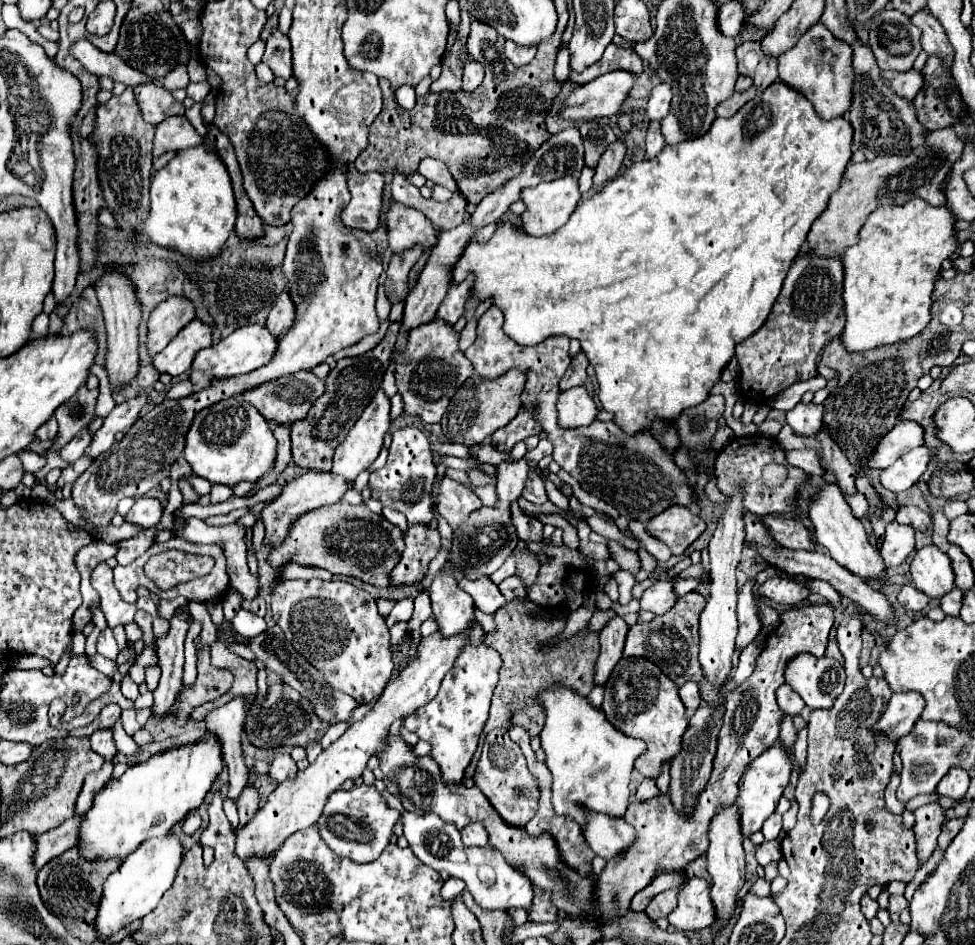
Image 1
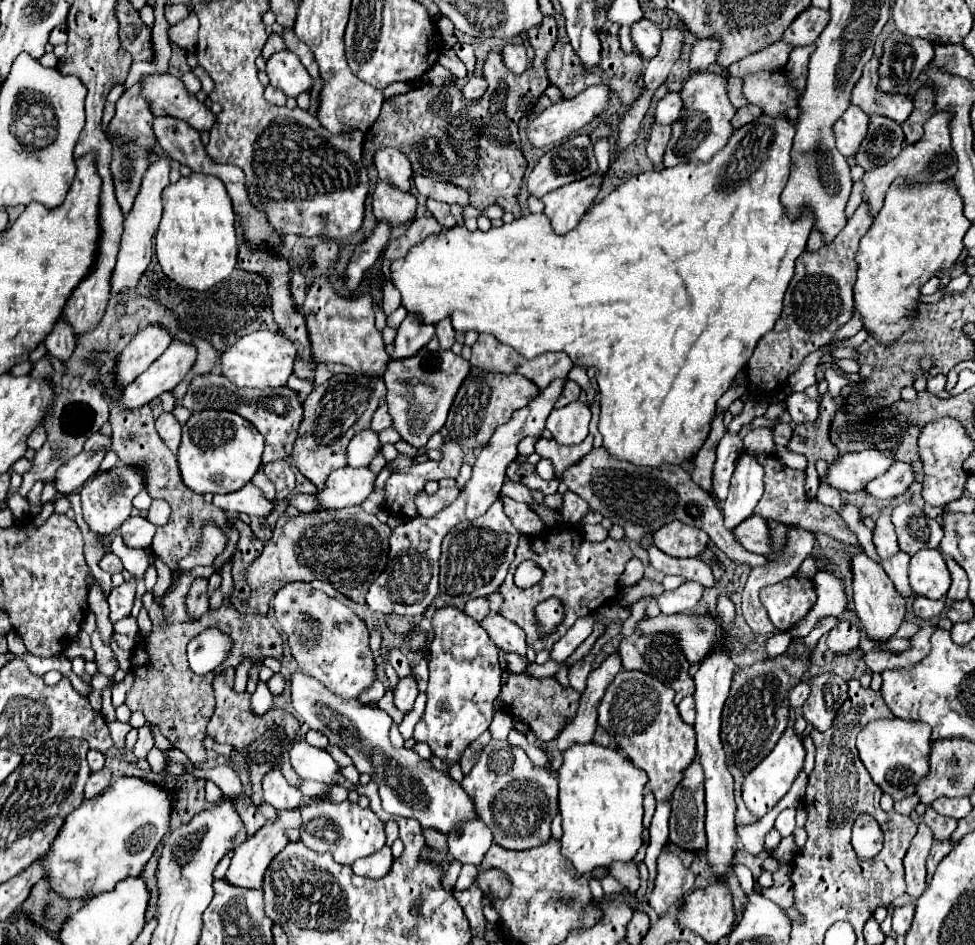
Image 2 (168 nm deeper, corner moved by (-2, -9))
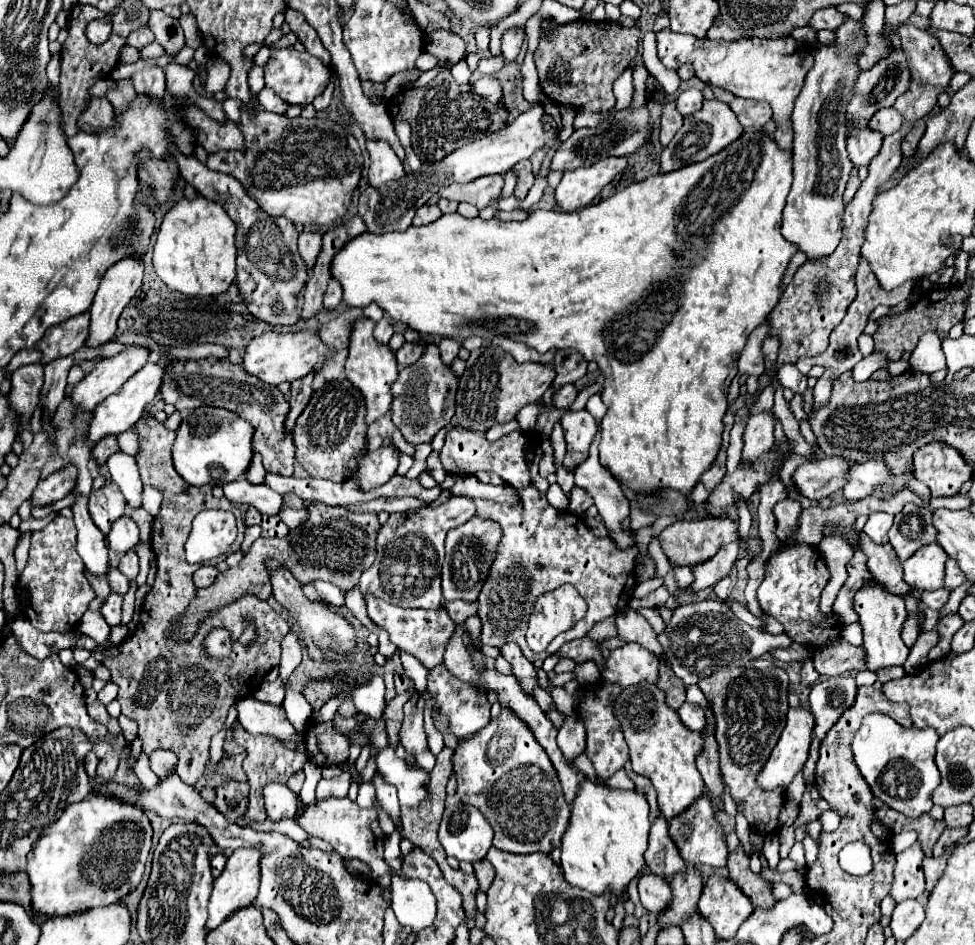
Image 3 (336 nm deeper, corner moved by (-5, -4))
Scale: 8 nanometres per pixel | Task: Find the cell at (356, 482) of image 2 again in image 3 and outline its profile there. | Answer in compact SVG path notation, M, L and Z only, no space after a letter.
M381 445L377 451L367 453L355 471L355 479L363 489L385 485L397 471L399 451L393 445Z

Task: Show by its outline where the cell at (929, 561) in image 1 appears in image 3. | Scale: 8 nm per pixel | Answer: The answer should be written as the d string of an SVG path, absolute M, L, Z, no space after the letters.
M937 543L921 547L903 563L903 579L915 591L931 591L943 587L947 553Z

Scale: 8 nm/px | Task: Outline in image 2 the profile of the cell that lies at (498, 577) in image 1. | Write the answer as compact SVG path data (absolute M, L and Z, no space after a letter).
M478 596L478 598L474 598L474 600L468 600L468 602L466 602L464 612L466 612L468 616L472 616L474 620L478 620L478 622L480 622L480 620L490 612L490 602L488 602L488 598L486 598L486 596Z

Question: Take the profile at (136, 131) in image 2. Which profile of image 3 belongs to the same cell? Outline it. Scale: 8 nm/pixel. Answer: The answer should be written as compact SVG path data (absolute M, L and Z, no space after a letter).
M161 67L137 71L133 75L133 85L137 93L151 95L155 99L163 99L165 97L165 71Z

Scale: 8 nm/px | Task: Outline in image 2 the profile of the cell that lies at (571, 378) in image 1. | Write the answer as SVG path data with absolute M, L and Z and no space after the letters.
M568 380L568 382L564 384L562 396L560 396L560 398L558 398L558 402L556 402L556 408L562 408L562 406L566 406L566 404L570 404L570 402L578 400L578 396L580 396L580 386L578 386L576 382Z

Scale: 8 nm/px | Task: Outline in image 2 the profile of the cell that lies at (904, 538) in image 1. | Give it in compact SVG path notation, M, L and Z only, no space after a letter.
M880 514L878 520L876 520L874 544L876 544L878 554L880 554L884 560L888 560L888 558L892 558L894 554L900 552L898 542L896 542L896 536L894 536L894 524L890 522L890 516L888 516L888 514Z

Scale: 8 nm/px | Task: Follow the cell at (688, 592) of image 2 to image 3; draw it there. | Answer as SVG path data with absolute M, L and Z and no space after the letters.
M729 543L725 547L721 547L717 551L717 555L705 563L699 563L693 567L693 573L695 573L695 583L691 585L695 591L699 589L707 589L711 587L713 583L721 581L723 577L729 575L735 559L737 559L737 543Z

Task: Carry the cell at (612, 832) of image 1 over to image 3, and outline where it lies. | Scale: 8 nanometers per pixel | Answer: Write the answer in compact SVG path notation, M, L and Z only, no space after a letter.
M645 875L641 881L639 881L639 897L641 897L641 903L643 907L653 913L653 915L661 915L673 893L671 893L671 887L667 881L663 881L661 877L655 877L655 875Z

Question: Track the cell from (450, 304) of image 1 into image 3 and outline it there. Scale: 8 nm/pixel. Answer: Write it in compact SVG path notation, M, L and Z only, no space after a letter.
M441 339L441 341L439 341L441 361L443 361L447 367L451 367L451 363L453 363L453 359L457 357L459 349L461 349L461 343L457 343L457 341L453 341L453 339Z

